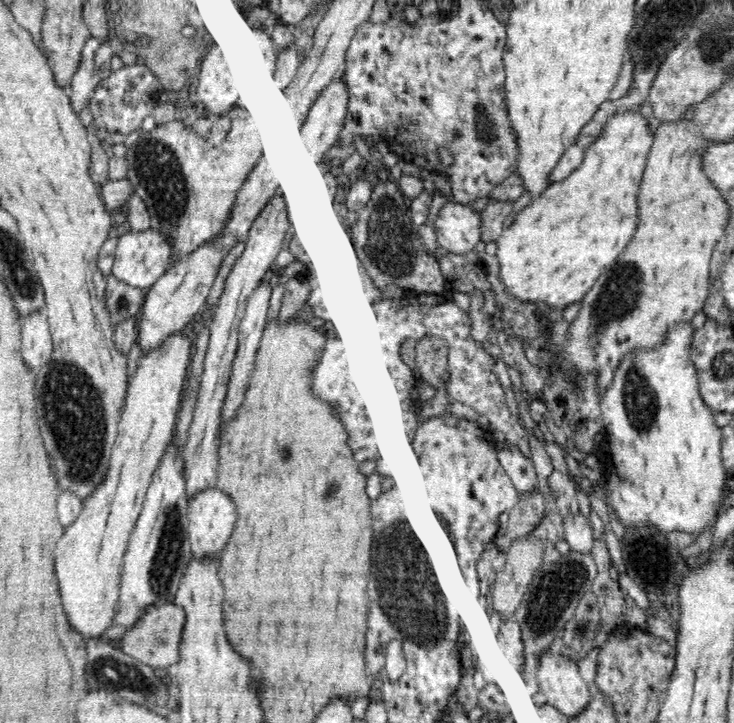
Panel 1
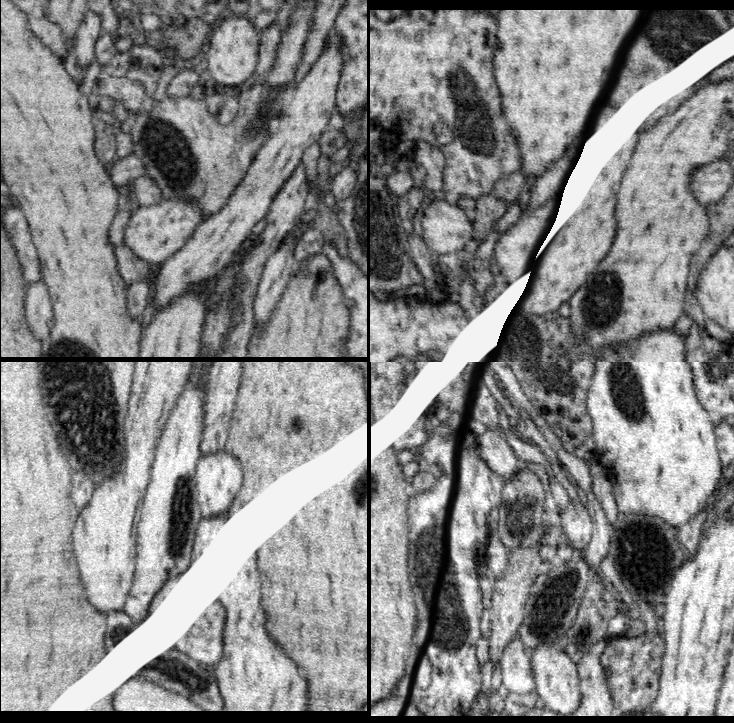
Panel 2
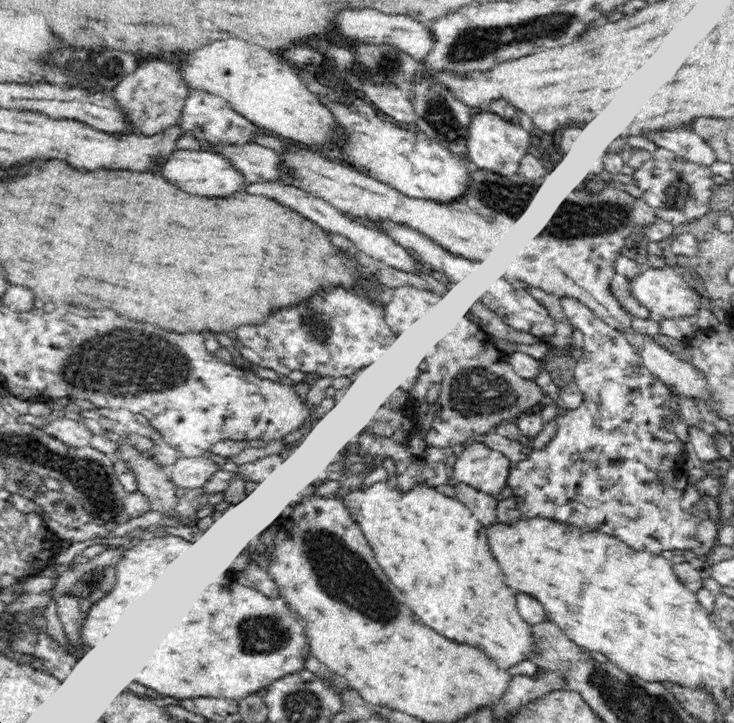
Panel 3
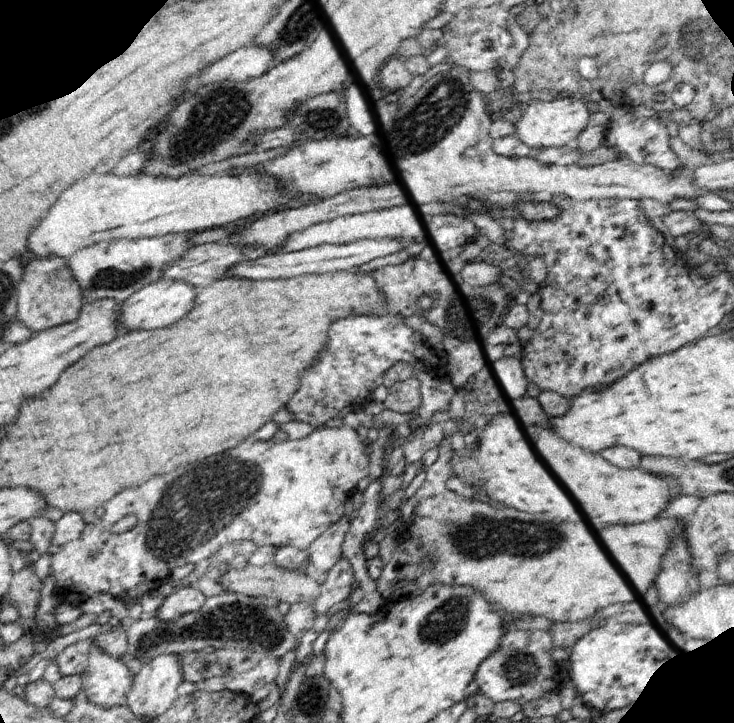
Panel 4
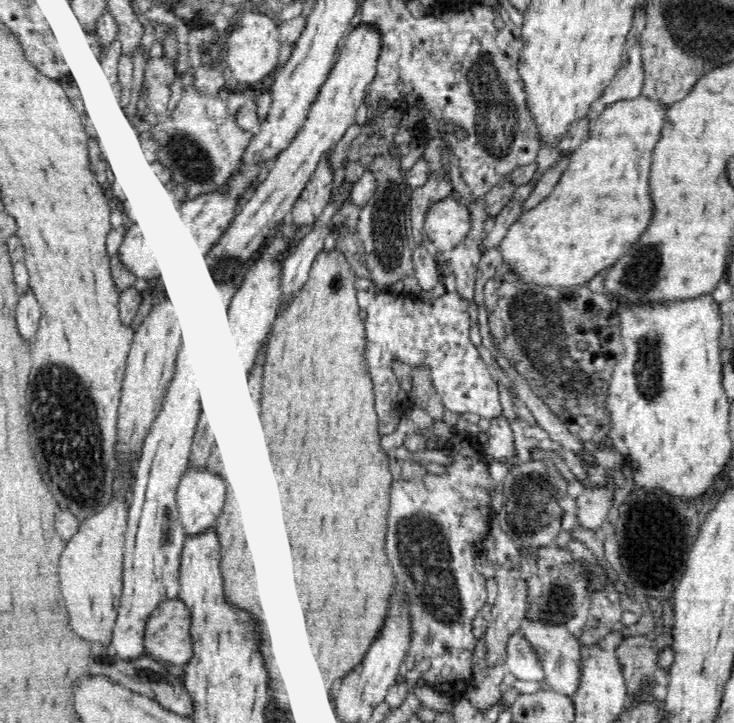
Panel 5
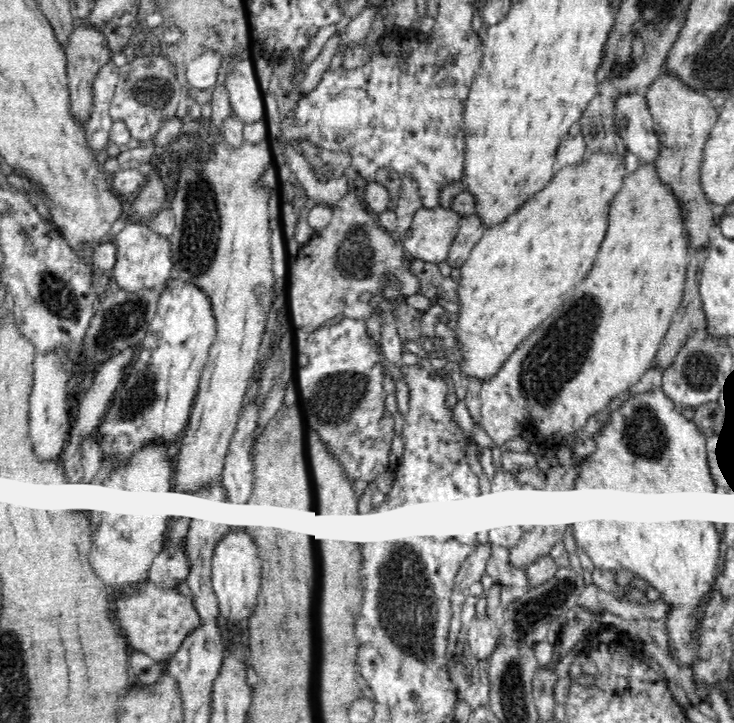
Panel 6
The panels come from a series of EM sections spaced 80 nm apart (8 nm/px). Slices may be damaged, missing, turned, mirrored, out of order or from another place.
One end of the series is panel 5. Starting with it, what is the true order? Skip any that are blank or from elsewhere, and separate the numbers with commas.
5, 2, 1, 4, 3, 6

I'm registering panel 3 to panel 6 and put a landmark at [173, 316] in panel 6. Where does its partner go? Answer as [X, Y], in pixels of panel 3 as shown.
[429, 157]

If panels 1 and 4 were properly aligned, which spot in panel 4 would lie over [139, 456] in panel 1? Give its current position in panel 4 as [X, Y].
[198, 204]

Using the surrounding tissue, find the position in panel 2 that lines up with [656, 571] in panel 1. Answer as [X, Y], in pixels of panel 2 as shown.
[652, 574]

